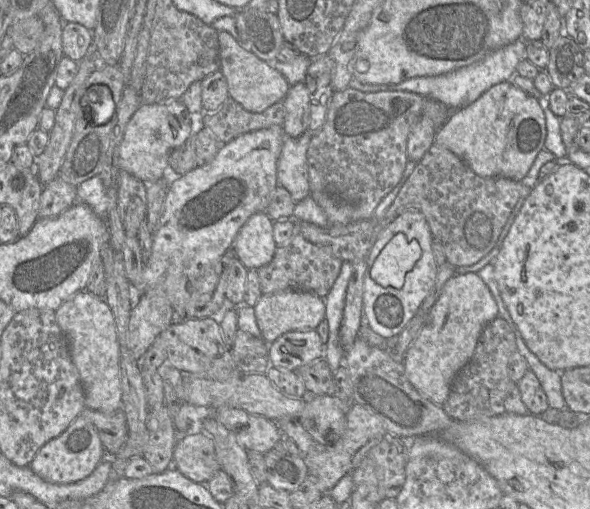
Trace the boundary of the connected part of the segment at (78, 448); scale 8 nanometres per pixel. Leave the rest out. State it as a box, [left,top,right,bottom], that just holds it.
[29,415,106,484]

